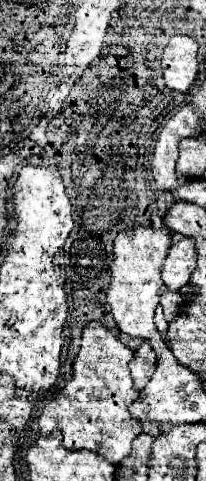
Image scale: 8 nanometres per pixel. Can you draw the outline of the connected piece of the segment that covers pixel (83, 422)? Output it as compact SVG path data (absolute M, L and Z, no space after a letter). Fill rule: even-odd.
M92 321L82 331L80 353L74 361L72 379L44 407L38 423L46 437L54 429L62 431L66 449L88 449L112 465L130 453L132 441L142 433L142 423L130 415L130 405L138 399L138 391L130 377L130 347L120 343L104 325Z

